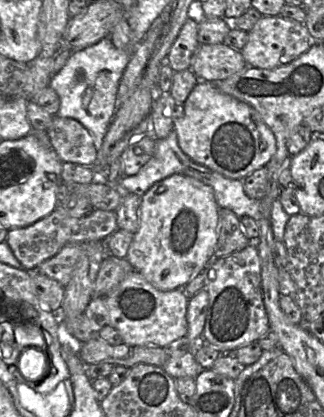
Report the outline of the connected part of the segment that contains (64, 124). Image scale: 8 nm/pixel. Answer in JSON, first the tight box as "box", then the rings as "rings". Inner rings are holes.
{"box":[47,115,98,166],"rings":[[[54,115],[47,134],[51,147],[63,163],[96,166],[98,151],[94,146],[93,136],[79,121]]]}

